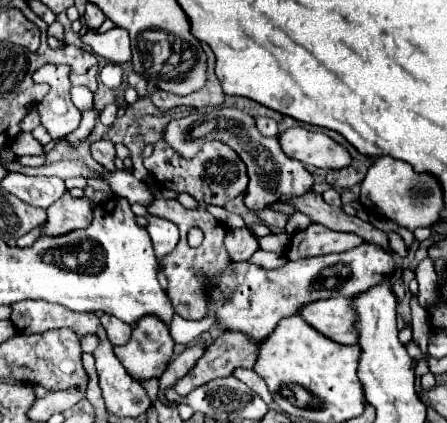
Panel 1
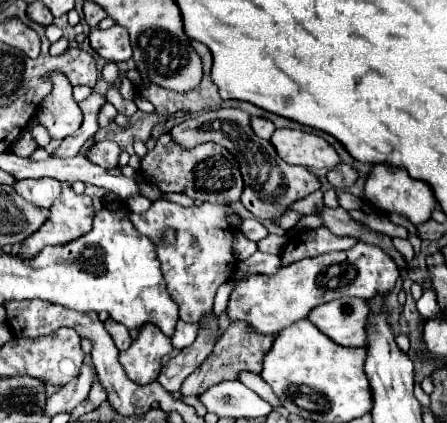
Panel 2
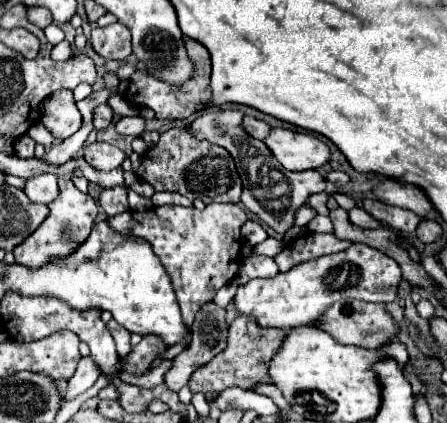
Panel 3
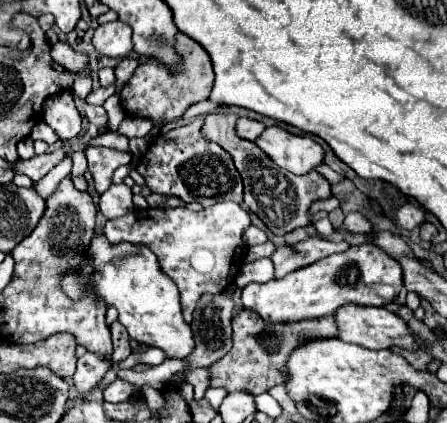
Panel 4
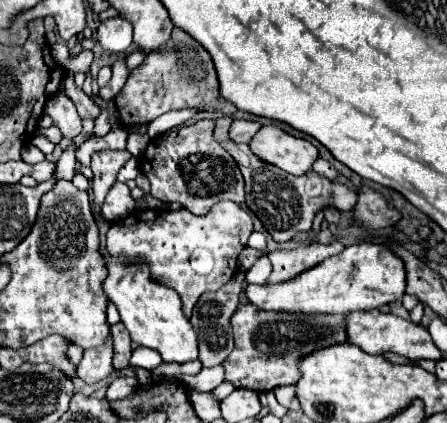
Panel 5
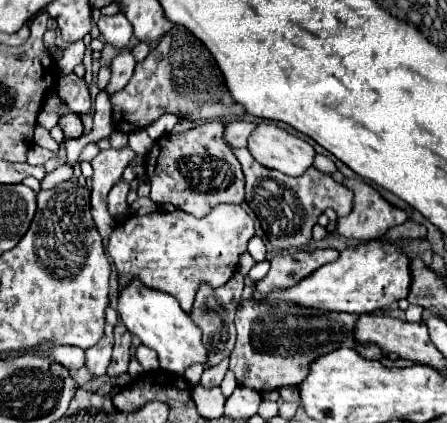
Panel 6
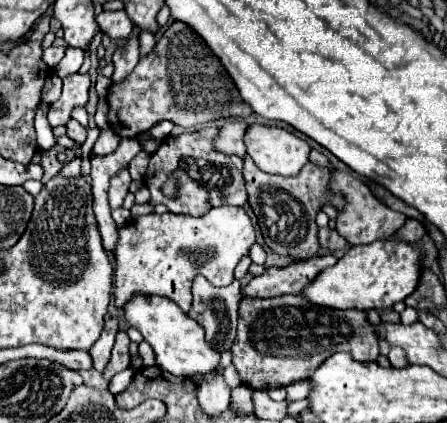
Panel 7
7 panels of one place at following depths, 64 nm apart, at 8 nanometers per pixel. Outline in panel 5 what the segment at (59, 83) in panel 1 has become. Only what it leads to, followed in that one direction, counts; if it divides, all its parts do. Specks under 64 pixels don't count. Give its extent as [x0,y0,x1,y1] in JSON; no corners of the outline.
[44,92,82,140]

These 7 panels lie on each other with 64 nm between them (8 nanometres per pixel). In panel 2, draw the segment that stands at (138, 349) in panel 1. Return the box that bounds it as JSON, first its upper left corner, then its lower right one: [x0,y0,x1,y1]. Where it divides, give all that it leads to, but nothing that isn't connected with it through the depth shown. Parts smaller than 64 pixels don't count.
[120,324,170,384]

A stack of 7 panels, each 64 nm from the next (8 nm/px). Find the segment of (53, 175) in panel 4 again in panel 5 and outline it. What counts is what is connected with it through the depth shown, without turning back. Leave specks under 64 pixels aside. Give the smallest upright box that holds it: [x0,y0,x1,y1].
[54,148,76,180]

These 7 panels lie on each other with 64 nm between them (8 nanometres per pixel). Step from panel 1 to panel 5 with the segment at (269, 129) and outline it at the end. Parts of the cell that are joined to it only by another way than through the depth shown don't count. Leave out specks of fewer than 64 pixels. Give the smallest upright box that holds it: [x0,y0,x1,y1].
[230,120,262,142]

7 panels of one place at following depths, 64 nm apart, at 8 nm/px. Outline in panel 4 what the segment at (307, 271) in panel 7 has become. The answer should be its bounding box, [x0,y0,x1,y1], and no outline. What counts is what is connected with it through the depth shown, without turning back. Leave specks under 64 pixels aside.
[272,236,350,278]

